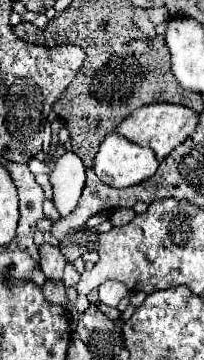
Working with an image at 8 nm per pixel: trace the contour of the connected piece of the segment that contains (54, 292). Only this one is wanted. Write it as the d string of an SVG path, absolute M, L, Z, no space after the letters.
M46 281L42 285L42 293L44 293L44 299L48 303L54 303L54 305L66 305L66 291L64 291L64 283L52 283L52 281Z

